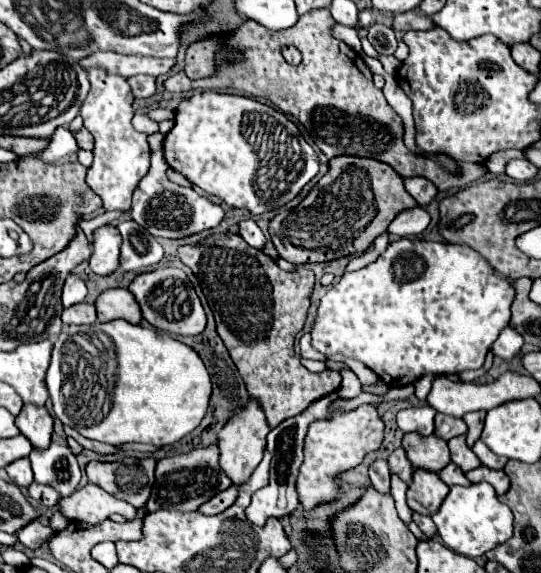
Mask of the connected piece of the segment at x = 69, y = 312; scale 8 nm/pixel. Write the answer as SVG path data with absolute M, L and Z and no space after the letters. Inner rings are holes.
M80 302L80 304L72 306L72 308L64 308L62 322L64 324L94 324L96 322L94 304Z

